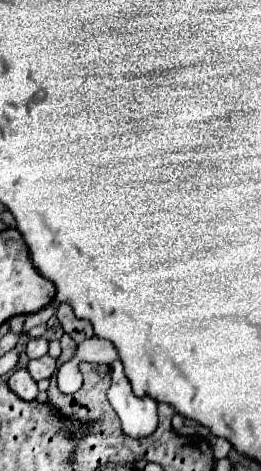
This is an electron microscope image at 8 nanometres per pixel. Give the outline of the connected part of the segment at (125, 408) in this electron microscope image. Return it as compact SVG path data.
M117 360L111 364L113 384L107 392L113 410L121 418L123 432L141 438L149 436L157 428L157 402L151 396L135 396L129 378L123 372L123 364Z

